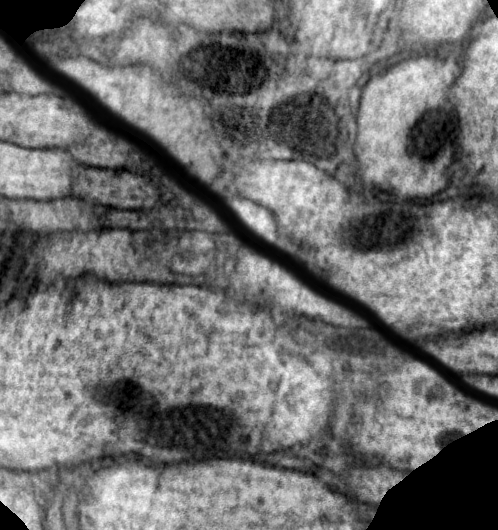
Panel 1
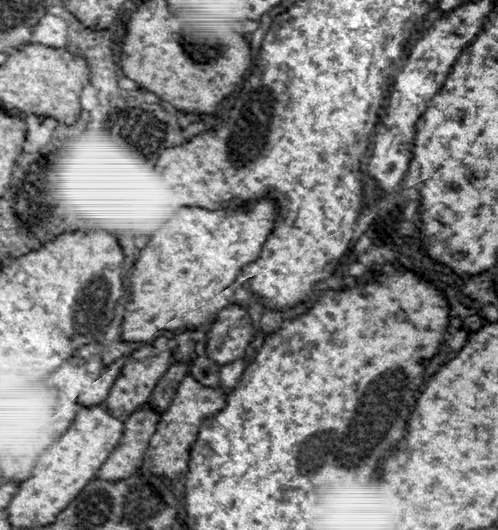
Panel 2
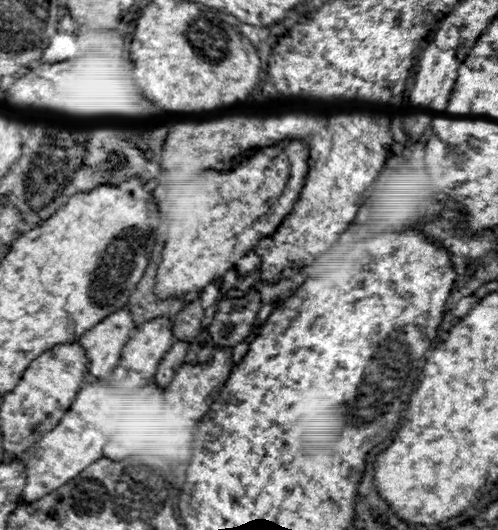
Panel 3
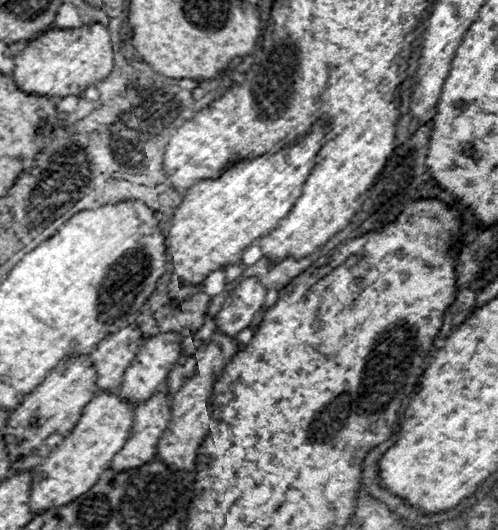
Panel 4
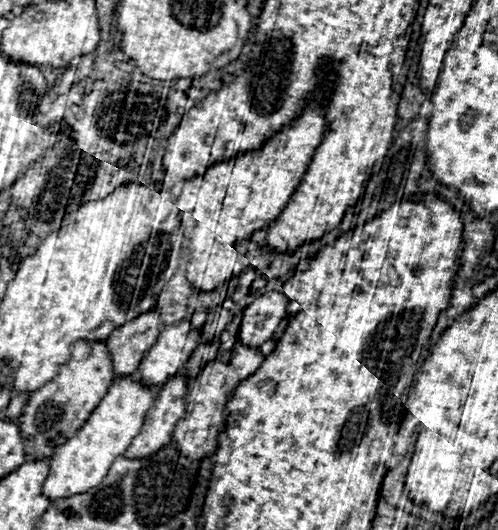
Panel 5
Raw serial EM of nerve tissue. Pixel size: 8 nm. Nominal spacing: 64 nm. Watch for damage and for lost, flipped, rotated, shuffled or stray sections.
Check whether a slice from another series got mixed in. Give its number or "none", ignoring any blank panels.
none

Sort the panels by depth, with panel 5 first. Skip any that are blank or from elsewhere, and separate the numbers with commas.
5, 4, 3, 1, 2

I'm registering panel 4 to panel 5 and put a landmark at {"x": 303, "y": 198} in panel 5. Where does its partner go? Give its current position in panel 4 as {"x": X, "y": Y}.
{"x": 313, "y": 195}

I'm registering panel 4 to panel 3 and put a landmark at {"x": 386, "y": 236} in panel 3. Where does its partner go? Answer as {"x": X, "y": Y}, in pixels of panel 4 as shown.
{"x": 382, "y": 241}

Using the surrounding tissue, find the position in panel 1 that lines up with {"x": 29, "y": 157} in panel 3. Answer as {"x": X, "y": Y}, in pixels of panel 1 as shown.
{"x": 215, "y": 41}

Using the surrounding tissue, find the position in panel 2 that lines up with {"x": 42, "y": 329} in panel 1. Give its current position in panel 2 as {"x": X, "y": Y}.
{"x": 226, "y": 482}

